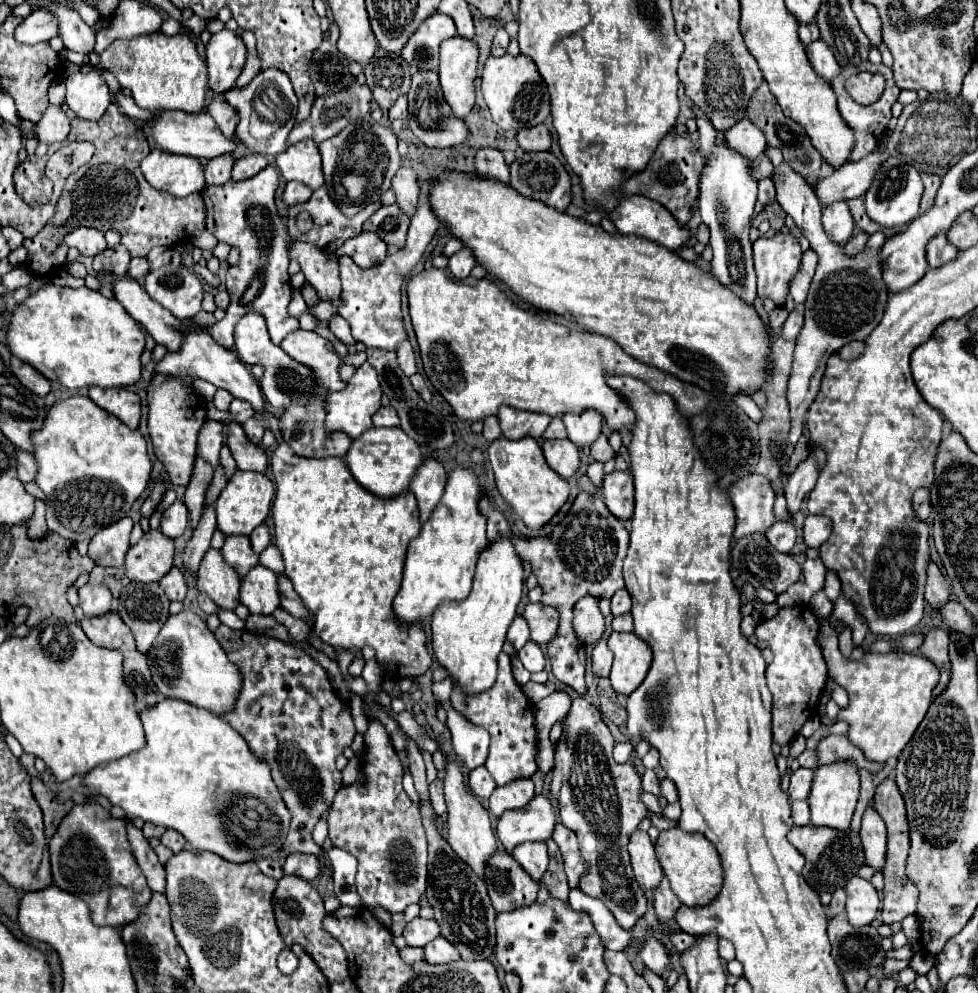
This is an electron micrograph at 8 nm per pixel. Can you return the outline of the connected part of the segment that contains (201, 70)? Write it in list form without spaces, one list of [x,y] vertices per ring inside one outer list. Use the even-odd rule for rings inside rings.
[[[153,32],[131,40],[115,40],[103,50],[101,62],[109,72],[115,74],[123,88],[131,90],[131,96],[139,108],[155,112],[155,106],[171,106],[171,110],[191,114],[203,110],[207,62],[197,52],[197,44],[191,34],[179,32],[175,36],[165,36],[163,32]]]

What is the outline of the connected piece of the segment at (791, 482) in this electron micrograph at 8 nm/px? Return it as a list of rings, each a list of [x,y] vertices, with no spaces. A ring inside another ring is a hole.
[[[813,450],[809,458],[797,466],[797,470],[785,480],[785,498],[787,498],[787,512],[795,514],[799,512],[805,496],[811,492],[817,476],[819,476],[819,466],[823,464],[825,456],[823,450]]]

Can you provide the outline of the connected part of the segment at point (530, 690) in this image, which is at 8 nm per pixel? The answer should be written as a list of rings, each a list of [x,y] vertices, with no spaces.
[[[527,682],[527,684],[523,686],[523,692],[525,692],[525,696],[527,696],[531,702],[539,702],[539,700],[543,700],[545,696],[549,696],[549,694],[555,692],[555,684],[553,684],[553,682],[545,682],[545,684]]]

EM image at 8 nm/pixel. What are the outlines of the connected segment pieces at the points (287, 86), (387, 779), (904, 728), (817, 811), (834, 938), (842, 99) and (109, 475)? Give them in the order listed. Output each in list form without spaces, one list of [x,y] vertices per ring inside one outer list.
[[[277,68],[261,70],[247,86],[225,92],[225,100],[239,114],[239,124],[235,134],[243,144],[247,144],[253,152],[265,156],[277,156],[279,152],[287,150],[287,136],[297,116],[297,96],[293,92],[289,78],[281,70]]]
[[[379,720],[369,722],[369,730],[365,734],[365,750],[367,750],[365,752],[367,764],[364,764],[363,768],[365,778],[359,778],[351,786],[339,788],[331,804],[331,810],[327,812],[329,838],[333,846],[347,850],[349,854],[357,858],[359,864],[357,864],[355,886],[361,896],[361,902],[371,908],[381,906],[387,912],[403,912],[409,904],[419,902],[427,888],[427,836],[421,824],[419,806],[411,802],[411,798],[405,794],[401,786],[403,774],[405,774],[403,762],[393,750],[391,738]]]
[[[821,618],[819,642],[823,646],[823,656],[825,656],[825,662],[829,668],[829,676],[841,688],[845,688],[849,694],[849,708],[841,710],[837,714],[837,718],[841,718],[849,724],[847,736],[851,738],[851,742],[865,752],[867,760],[887,762],[889,758],[897,758],[901,754],[901,750],[905,748],[905,744],[911,740],[911,736],[915,734],[917,726],[921,724],[921,720],[925,718],[925,714],[931,706],[931,692],[939,682],[939,670],[935,668],[935,664],[919,652],[887,652],[887,654],[867,652],[861,660],[851,660],[839,652],[837,632],[833,632],[827,618]]]
[[[839,760],[833,764],[823,764],[821,768],[815,770],[815,776],[811,782],[811,794],[809,794],[811,824],[847,830],[857,804],[857,796],[859,796],[859,770],[855,762]]]
[[[847,914],[829,920],[829,940],[833,946],[833,958],[841,970],[845,968],[867,968],[877,974],[885,962],[883,940],[873,926],[855,928],[847,922]]]
[[[879,64],[879,66],[875,66],[875,70],[881,72],[881,74],[885,76],[886,84],[883,96],[881,96],[875,104],[871,104],[871,106],[855,104],[855,100],[853,100],[853,98],[849,96],[847,90],[845,90],[844,81],[858,72],[855,66],[841,67],[841,73],[833,80],[833,90],[837,92],[837,98],[839,98],[839,112],[841,112],[841,116],[845,118],[845,122],[853,128],[855,138],[857,138],[857,146],[855,146],[855,150],[853,150],[853,154],[851,154],[851,160],[861,160],[863,156],[867,156],[867,152],[871,152],[871,148],[875,148],[875,146],[879,144],[879,138],[885,134],[887,122],[891,120],[891,106],[897,102],[897,96],[899,96],[899,88],[895,86],[891,68]]]
[[[71,396],[57,402],[49,412],[43,428],[33,432],[35,460],[39,464],[37,486],[45,492],[47,502],[47,526],[71,542],[91,540],[101,528],[121,520],[131,510],[133,502],[145,492],[151,480],[151,458],[147,452],[147,442],[139,430],[131,430],[127,424],[117,420],[117,416],[99,408],[85,396]]]

